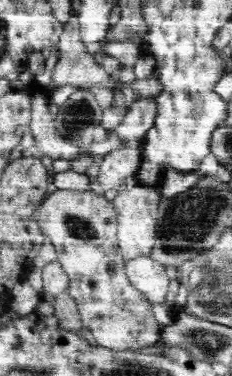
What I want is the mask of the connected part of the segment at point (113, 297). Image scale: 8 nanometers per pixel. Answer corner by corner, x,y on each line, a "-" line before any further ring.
90,188
57,189
34,204
32,212
34,224
43,238
54,246
61,269
67,275
69,294
79,303
79,313
84,326
97,339
98,346
111,350
127,350
157,344
159,324
155,320
152,304
143,301
141,295
129,284
123,272
124,255
118,249
117,221
112,203

